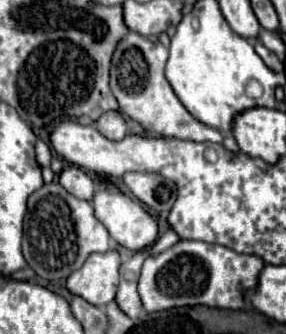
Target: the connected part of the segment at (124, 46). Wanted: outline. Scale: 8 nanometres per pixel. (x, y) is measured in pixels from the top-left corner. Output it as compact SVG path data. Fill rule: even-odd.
M129 31L125 39L121 39L111 65L111 91L119 103L121 113L125 113L131 121L141 125L149 135L159 137L177 137L177 139L193 139L207 143L221 143L221 131L197 121L183 107L179 97L173 93L169 81L163 75L169 51L159 41L147 39L139 33Z

